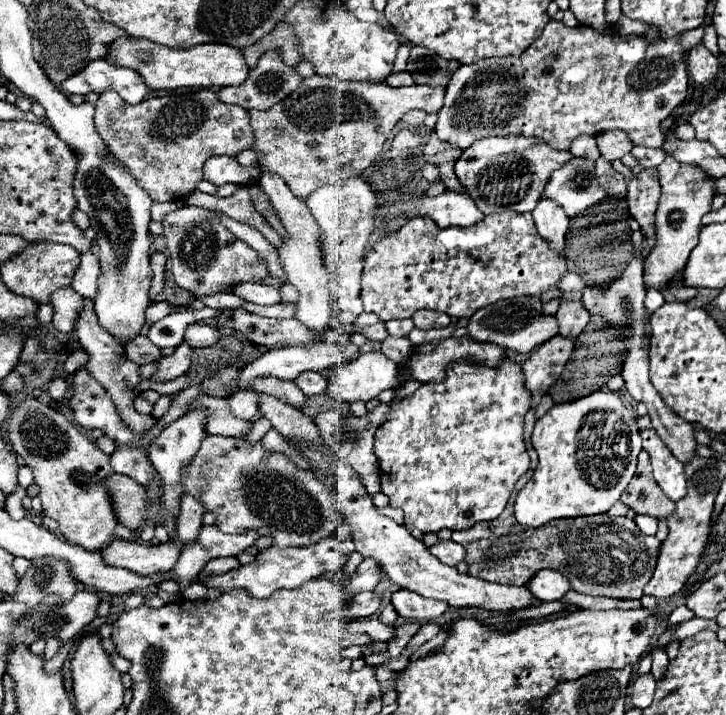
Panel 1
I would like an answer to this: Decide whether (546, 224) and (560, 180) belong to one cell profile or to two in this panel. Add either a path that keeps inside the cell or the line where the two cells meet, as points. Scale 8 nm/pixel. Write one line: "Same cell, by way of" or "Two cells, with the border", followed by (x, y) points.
Two cells, with the border (541, 197), (548, 198), (557, 206), (561, 206), (570, 219)

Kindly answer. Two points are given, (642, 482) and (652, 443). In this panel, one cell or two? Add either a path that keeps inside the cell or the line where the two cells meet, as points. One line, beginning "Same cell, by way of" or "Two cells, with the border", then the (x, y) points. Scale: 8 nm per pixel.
Two cells, with the border (642, 450), (646, 450), (649, 453), (653, 474), (655, 480), (657, 481), (657, 484), (660, 486), (660, 489), (671, 500), (674, 500), (676, 503)

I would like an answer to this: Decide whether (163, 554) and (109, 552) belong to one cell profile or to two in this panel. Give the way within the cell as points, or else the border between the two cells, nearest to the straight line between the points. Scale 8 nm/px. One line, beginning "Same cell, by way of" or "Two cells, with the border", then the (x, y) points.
Same cell, by way of (136, 562)

